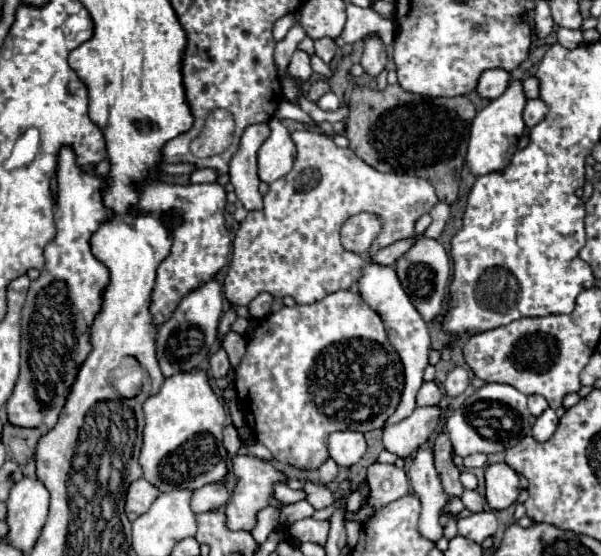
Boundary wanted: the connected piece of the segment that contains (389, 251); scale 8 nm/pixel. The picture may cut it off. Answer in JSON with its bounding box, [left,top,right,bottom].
[373,237,415,267]

